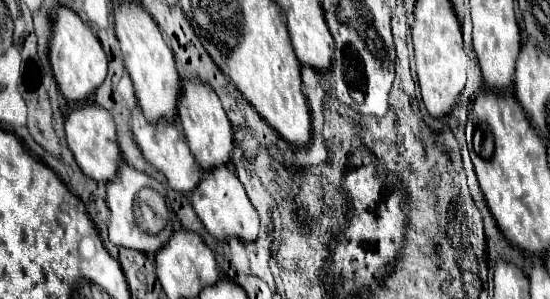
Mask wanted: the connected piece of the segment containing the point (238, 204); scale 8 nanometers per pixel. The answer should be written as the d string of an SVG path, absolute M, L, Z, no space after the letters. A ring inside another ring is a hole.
M217 167L213 171L203 173L201 183L191 193L191 203L193 203L193 209L195 209L197 217L205 225L205 229L217 241L229 241L231 237L235 237L241 243L251 243L251 241L257 239L259 215L257 215L255 207L251 205L251 201L247 199L241 181L227 167Z

